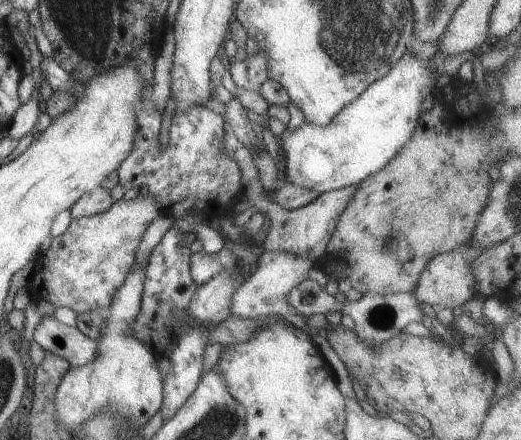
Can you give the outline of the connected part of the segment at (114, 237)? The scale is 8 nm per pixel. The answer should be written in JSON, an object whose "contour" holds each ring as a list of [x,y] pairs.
{"contour":[[[138,195],[129,201],[120,199],[104,212],[91,217],[72,219],[64,234],[52,238],[50,248],[44,252],[42,270],[28,280],[28,288],[37,300],[47,300],[55,307],[67,306],[76,312],[87,313],[109,308],[116,289],[124,282],[125,276],[135,263],[135,254],[148,225],[162,212],[163,206],[155,196]]]}

